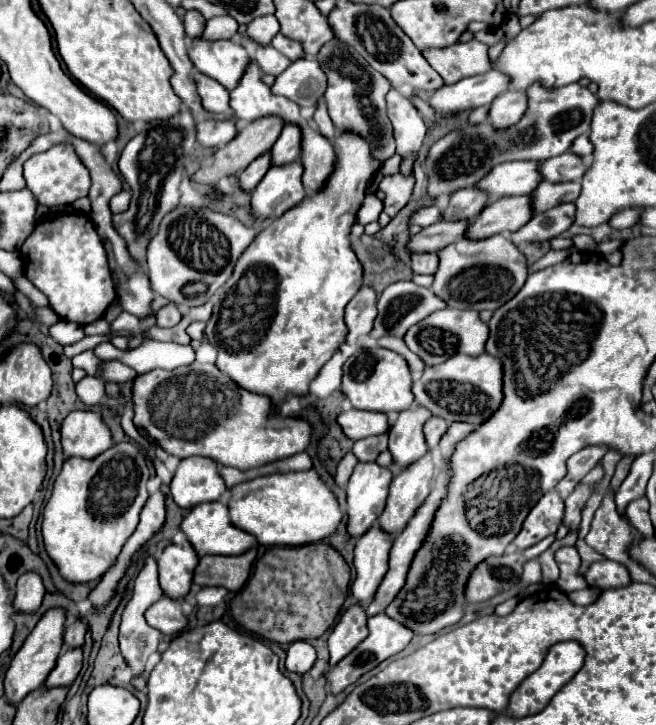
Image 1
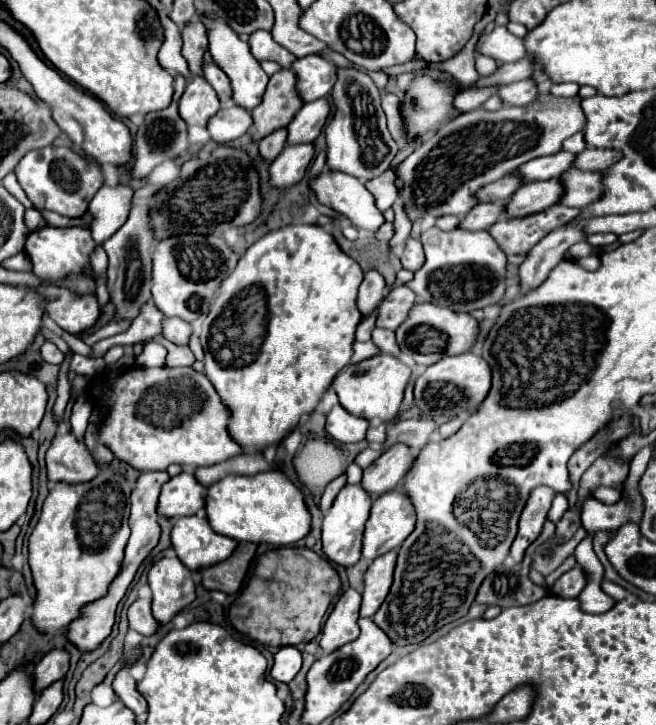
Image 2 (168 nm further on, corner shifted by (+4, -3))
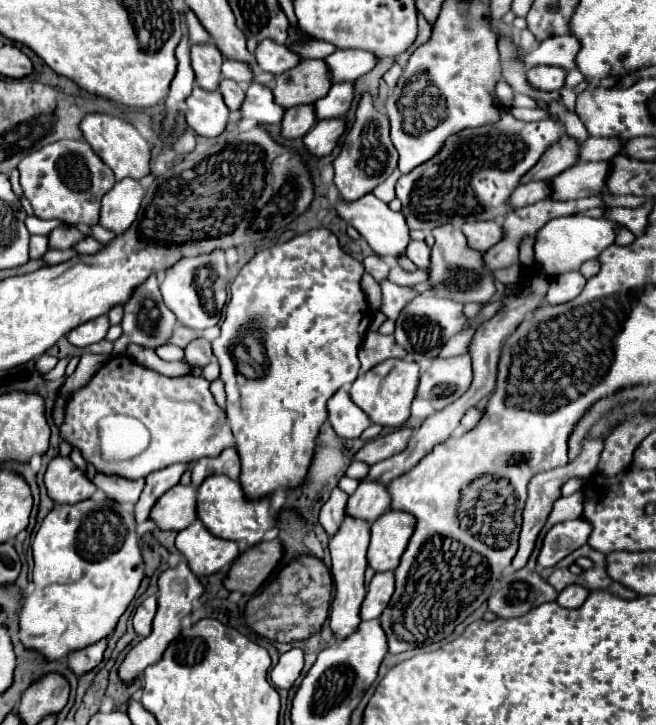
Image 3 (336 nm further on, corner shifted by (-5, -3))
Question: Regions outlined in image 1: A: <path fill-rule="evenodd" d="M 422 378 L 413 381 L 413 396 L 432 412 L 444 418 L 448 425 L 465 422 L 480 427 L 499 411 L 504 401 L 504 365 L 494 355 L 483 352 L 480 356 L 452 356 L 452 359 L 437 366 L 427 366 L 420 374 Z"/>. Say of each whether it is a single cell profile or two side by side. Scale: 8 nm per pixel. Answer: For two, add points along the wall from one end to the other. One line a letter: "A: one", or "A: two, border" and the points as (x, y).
A: one

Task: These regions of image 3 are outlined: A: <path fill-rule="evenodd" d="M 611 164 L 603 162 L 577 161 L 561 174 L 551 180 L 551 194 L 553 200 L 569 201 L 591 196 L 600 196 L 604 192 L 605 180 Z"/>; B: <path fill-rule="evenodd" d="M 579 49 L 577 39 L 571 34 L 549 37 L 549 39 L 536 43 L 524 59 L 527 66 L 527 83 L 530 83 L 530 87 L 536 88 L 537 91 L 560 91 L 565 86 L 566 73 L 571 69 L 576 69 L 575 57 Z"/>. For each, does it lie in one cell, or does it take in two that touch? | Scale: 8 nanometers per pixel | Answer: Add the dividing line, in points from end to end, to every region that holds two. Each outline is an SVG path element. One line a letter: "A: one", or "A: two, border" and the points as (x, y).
A: one
B: two, border (527, 68), (544, 64), (546, 66), (560, 66), (567, 71)

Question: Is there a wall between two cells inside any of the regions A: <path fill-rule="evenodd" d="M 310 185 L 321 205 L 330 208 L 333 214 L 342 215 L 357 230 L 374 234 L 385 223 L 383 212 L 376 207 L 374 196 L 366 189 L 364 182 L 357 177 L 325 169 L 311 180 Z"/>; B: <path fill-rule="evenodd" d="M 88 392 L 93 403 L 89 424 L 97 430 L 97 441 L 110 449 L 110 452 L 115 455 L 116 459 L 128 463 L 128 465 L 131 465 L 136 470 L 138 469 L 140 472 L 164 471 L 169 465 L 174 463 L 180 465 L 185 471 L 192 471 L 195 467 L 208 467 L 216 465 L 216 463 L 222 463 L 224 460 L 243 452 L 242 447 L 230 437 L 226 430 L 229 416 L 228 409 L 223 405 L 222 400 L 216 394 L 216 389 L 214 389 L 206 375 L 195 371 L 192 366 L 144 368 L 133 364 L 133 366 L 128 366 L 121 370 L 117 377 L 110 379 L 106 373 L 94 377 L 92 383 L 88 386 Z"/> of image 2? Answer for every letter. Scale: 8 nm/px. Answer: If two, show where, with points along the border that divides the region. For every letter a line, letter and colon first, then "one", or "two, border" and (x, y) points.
A: one
B: one

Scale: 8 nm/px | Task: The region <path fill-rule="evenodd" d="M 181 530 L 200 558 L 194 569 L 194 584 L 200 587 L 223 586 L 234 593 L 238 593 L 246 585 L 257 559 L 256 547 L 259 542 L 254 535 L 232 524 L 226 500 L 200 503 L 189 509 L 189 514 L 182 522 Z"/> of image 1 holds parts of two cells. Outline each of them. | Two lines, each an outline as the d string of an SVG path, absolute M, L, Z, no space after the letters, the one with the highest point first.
M226 500L200 503L189 509L189 514L182 522L181 530L186 534L199 558L205 555L239 556L239 554L244 554L259 545L254 535L232 524Z
M255 548L239 556L202 556L194 569L193 582L200 587L223 586L229 592L238 593L251 576L256 552Z

